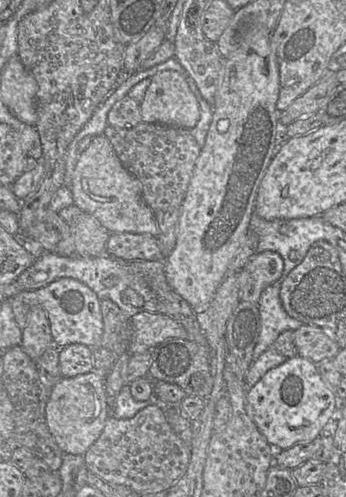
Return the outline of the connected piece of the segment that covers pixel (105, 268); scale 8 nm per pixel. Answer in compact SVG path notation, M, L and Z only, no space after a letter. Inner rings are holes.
M45 250L29 268L22 272L16 281L27 291L43 288L51 282L64 277L73 278L87 285L97 294L100 300L110 299L128 318L141 311L158 313L160 309L157 309L156 306L161 303L161 300L166 300L170 304L180 304L180 312L183 315L195 317L190 305L168 285L163 260L124 260L110 254L99 257L63 257ZM109 277L113 279L114 285L105 287L103 280ZM128 288L142 297L142 307L134 307L135 305L123 301L122 293Z

